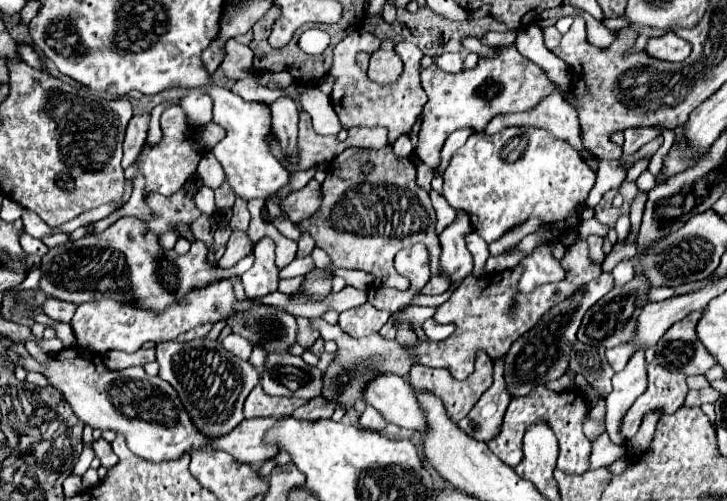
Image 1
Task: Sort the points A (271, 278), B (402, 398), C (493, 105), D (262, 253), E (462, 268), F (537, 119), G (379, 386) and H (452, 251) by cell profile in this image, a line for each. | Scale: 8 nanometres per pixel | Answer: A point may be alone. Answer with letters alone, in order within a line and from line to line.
A D
B G
C
E H
F

